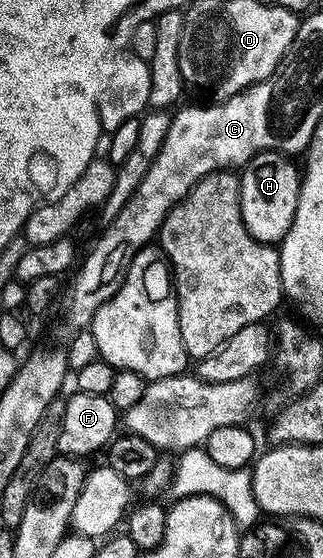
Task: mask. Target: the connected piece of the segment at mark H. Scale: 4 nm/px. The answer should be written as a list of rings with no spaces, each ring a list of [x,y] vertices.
[[[264,150],[256,154],[246,166],[242,167],[239,179],[239,203],[241,216],[245,220],[245,228],[258,242],[278,244],[289,232],[293,224],[293,216],[297,212],[299,199],[299,183],[301,170],[294,166],[292,159],[286,154],[274,150]]]

